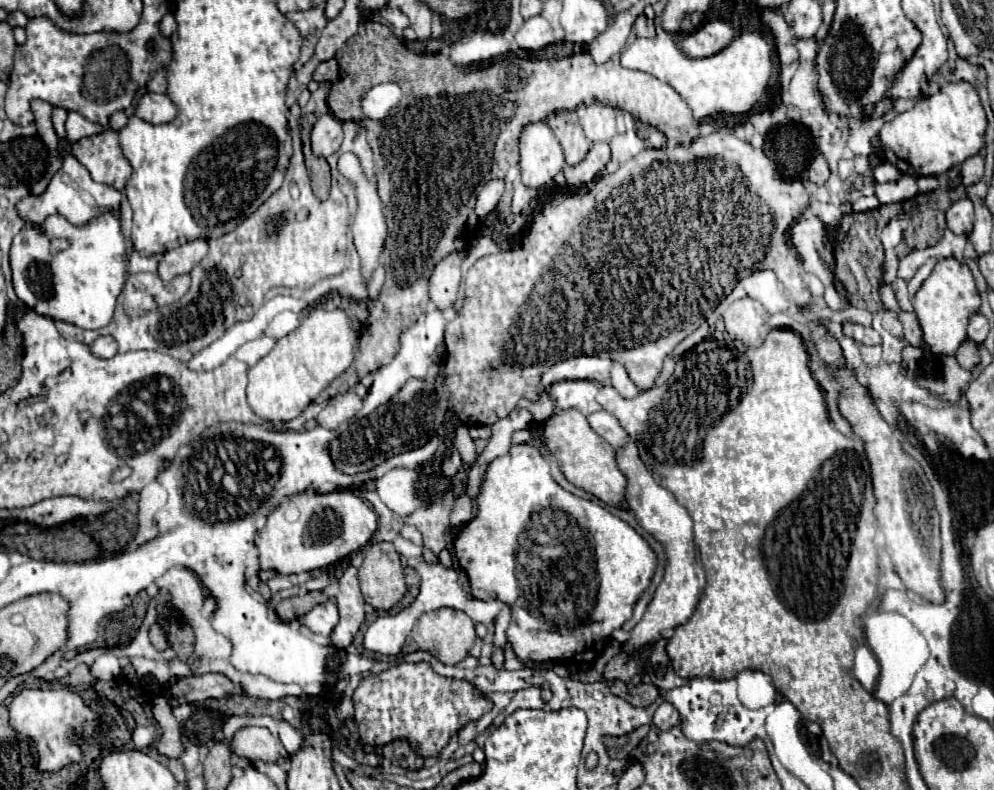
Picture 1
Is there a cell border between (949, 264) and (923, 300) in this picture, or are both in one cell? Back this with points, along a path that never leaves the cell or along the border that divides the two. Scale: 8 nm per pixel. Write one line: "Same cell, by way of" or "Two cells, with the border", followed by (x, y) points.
Same cell, by way of (943, 266)

